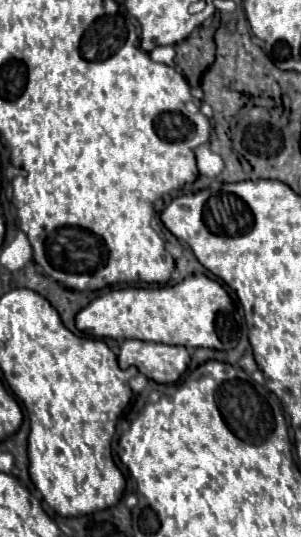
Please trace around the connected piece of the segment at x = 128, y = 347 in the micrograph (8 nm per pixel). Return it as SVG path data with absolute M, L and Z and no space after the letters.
M126 340L120 346L118 366L136 366L146 378L158 384L176 382L190 362L188 350L184 346L168 346L158 342Z

